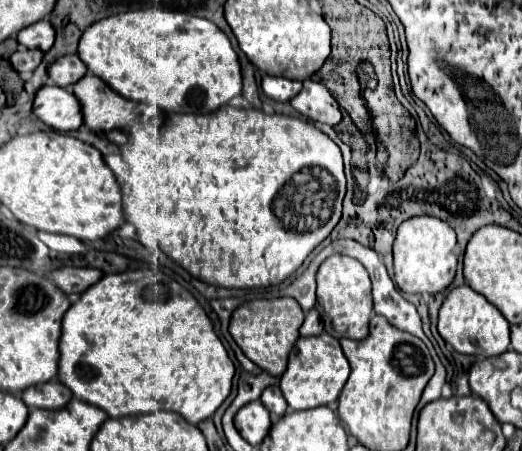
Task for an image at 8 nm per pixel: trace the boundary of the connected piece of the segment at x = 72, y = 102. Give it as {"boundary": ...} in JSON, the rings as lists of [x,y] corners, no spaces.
{"boundary":[[[44,85],[36,93],[32,113],[56,131],[68,133],[82,127],[82,111],[78,99],[56,85]]]}

